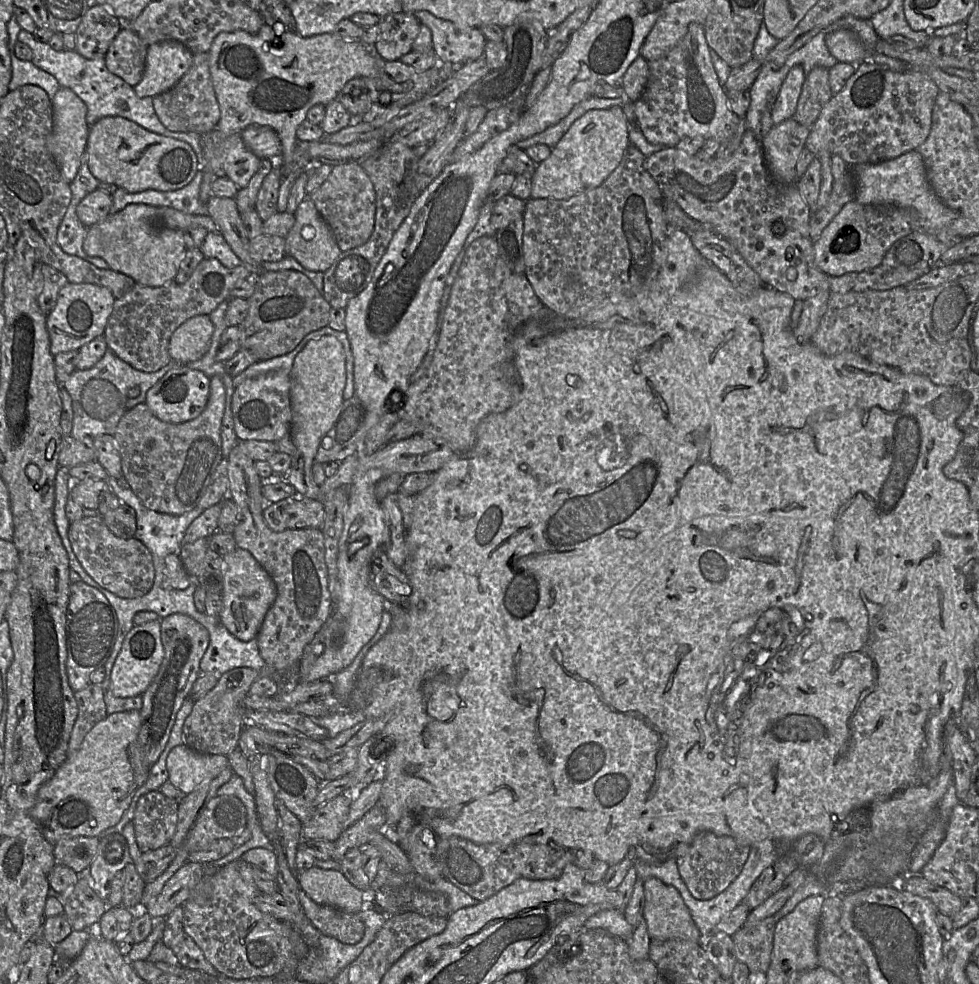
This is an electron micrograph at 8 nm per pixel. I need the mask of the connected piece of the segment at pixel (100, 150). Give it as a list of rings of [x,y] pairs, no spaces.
[[[120,116],[102,117],[90,127],[86,152],[88,167],[94,177],[130,193],[148,189],[172,191],[183,188],[200,167],[188,143],[151,132]]]

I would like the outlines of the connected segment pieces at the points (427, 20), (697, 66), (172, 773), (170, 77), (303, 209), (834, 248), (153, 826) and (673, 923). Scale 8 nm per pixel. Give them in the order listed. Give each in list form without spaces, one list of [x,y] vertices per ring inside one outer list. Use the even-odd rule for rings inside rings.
[[[425,10],[413,14],[431,30],[433,49],[439,64],[460,66],[483,56],[487,40],[479,28],[458,30],[452,22]]]
[[[692,22],[686,35],[675,47],[661,58],[648,62],[648,81],[642,95],[634,103],[634,108],[637,125],[650,143],[675,147],[683,138],[695,136],[723,142],[735,133],[740,118],[728,105],[726,90],[719,84],[709,52],[703,25]]]
[[[186,745],[174,747],[166,761],[169,781],[182,795],[191,793],[202,783],[209,783],[228,765],[225,755],[201,754]]]
[[[161,41],[147,47],[142,79],[134,91],[139,97],[154,97],[171,89],[188,71],[194,53],[177,41]]]
[[[308,197],[294,216],[294,225],[285,237],[287,254],[308,270],[325,272],[342,252],[333,232]]]
[[[846,203],[814,241],[814,262],[828,276],[838,277],[862,272],[881,265],[889,248],[900,238],[915,231],[909,213],[891,204]]]
[[[158,790],[150,791],[138,800],[132,822],[142,853],[170,844],[176,831],[178,801]]]
[[[657,878],[644,881],[646,920],[650,939],[680,939],[703,944],[701,933],[679,891]]]

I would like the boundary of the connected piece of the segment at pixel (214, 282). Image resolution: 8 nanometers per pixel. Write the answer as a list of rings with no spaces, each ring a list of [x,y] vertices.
[[[205,257],[182,284],[174,280],[158,287],[135,283],[129,292],[114,301],[103,333],[107,347],[133,368],[155,372],[171,361],[169,341],[182,323],[196,315],[209,315],[221,302],[230,298],[237,281],[253,276],[243,264],[227,268],[217,259]]]

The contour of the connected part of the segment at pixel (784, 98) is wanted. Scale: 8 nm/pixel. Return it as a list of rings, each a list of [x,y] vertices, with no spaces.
[[[799,65],[793,66],[788,72],[777,98],[771,106],[771,116],[774,125],[794,115],[805,78],[804,70]]]

